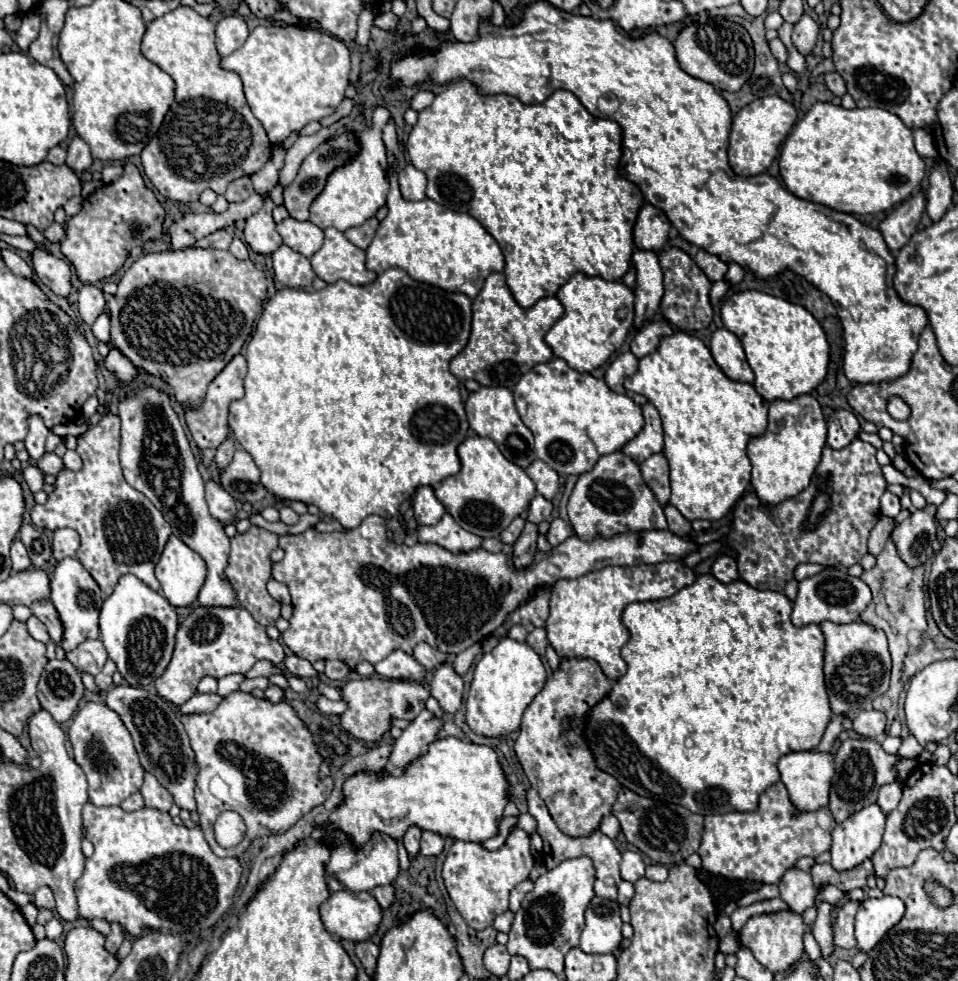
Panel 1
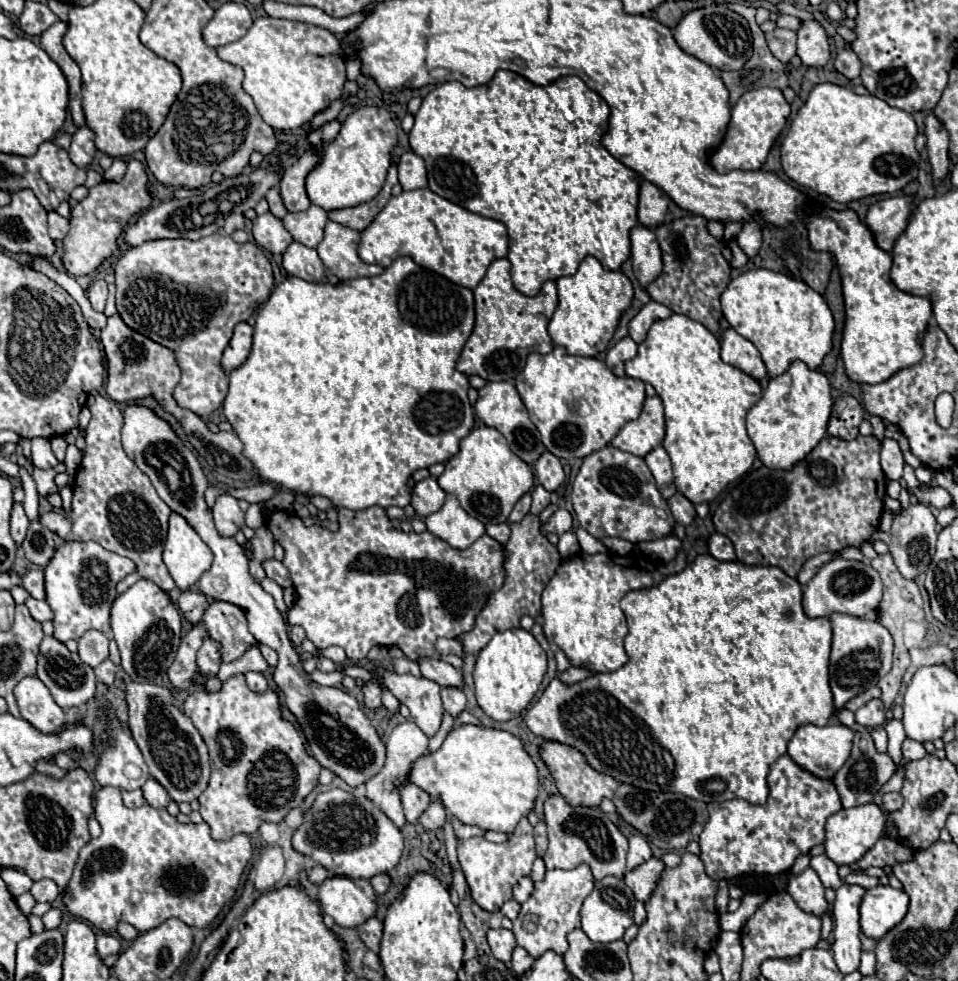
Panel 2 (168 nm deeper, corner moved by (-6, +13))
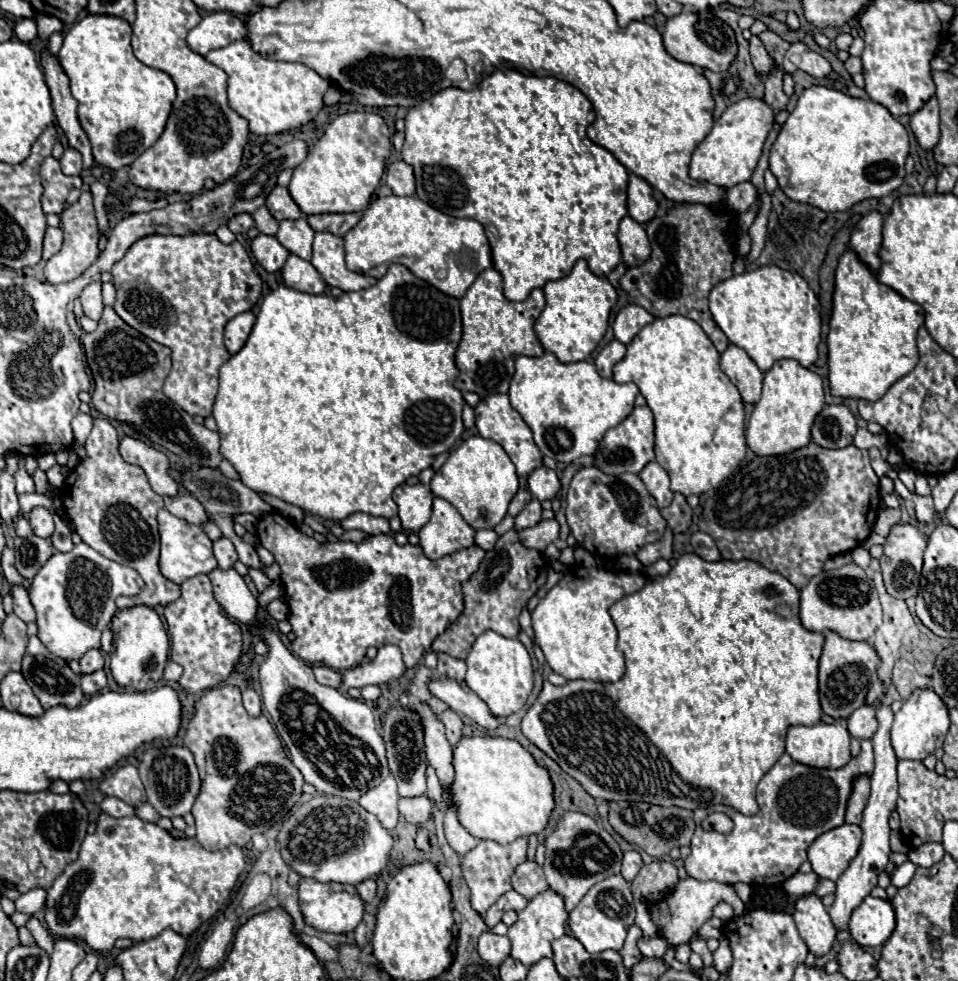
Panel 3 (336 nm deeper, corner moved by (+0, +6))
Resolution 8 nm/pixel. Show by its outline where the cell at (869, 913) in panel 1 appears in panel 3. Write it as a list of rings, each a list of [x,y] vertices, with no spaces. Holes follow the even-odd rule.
[[[868,895],[854,911],[850,919],[850,935],[862,947],[882,945],[896,927],[896,913],[892,903]]]

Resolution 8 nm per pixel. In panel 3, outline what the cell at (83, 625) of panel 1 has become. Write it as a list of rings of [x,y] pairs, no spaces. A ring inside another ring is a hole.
[[[86,543],[74,545],[74,549],[68,553],[56,551],[46,561],[46,565],[38,571],[38,575],[32,579],[32,589],[30,589],[30,601],[38,615],[36,625],[38,625],[40,641],[56,657],[60,657],[64,661],[70,661],[70,659],[78,661],[88,649],[100,649],[100,635],[110,625],[114,613],[118,611],[114,599],[118,595],[136,595],[142,587],[144,587],[144,581],[134,569],[106,559],[104,555],[100,555],[98,551],[88,547]]]

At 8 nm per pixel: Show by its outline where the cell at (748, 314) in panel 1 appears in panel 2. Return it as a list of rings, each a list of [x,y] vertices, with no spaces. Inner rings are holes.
[[[766,268],[746,270],[730,280],[720,304],[728,324],[760,350],[770,378],[782,374],[794,360],[802,360],[810,370],[816,370],[832,350],[832,312],[826,300],[802,280]]]

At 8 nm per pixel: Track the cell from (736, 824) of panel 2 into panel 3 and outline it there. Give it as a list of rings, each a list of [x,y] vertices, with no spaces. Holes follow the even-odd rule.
[[[864,739],[860,755],[840,769],[814,769],[796,763],[788,753],[784,753],[758,783],[760,811],[756,815],[746,817],[726,805],[716,805],[712,809],[726,813],[734,821],[734,829],[728,835],[704,831],[700,821],[706,813],[694,811],[694,821],[698,827],[692,837],[692,853],[684,859],[686,873],[698,881],[718,881],[728,885],[738,881],[750,885],[784,883],[806,861],[810,843],[818,835],[844,823],[846,801],[848,793],[852,791],[852,777],[858,773],[872,773],[872,765],[874,757],[870,739]]]

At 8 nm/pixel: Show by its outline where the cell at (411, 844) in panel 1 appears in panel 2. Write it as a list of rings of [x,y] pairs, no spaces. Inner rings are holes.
[[[406,778],[406,784],[402,788],[402,806],[404,806],[404,814],[408,822],[418,822],[420,814],[426,810],[426,806],[430,804],[430,794],[426,794],[422,788],[414,786],[410,782],[410,778]]]

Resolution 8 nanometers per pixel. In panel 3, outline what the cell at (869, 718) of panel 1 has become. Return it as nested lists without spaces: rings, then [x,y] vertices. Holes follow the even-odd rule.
[[[862,705],[848,717],[848,731],[856,739],[870,739],[878,729],[876,707]]]

